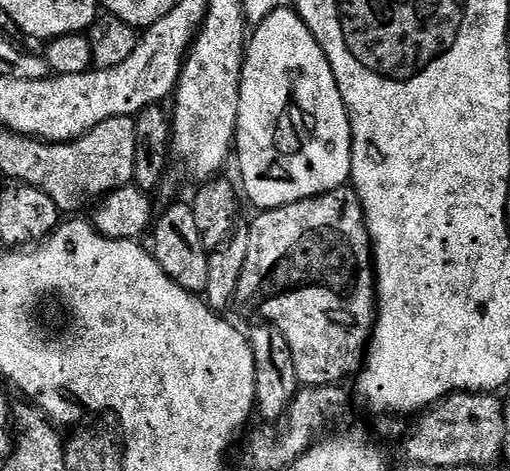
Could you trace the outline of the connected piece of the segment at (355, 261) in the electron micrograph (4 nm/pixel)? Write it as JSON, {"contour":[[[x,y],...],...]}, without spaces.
{"contour":[[[353,187],[336,188],[324,192],[321,196],[312,196],[299,202],[284,204],[278,208],[267,208],[256,213],[253,224],[248,225],[249,241],[247,242],[247,258],[243,262],[243,274],[239,274],[239,290],[237,300],[247,307],[254,308],[260,319],[273,324],[287,338],[287,346],[291,346],[291,358],[295,358],[295,374],[299,374],[302,385],[311,388],[327,388],[340,385],[349,375],[360,373],[363,367],[369,337],[373,334],[373,326],[377,323],[377,278],[373,267],[373,250],[369,242],[369,231],[365,225],[365,211],[361,199]]]}

